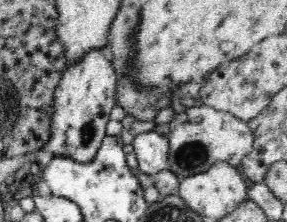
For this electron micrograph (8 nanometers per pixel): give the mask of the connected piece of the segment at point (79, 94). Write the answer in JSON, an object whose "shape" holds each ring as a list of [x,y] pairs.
{"shape":[[[102,49],[87,51],[79,62],[72,64],[64,71],[56,91],[54,91],[54,113],[50,117],[50,139],[41,150],[52,152],[53,157],[70,157],[79,163],[90,163],[100,149],[106,135],[106,123],[110,120],[110,111],[116,105],[117,73],[112,62],[104,58]]]}

